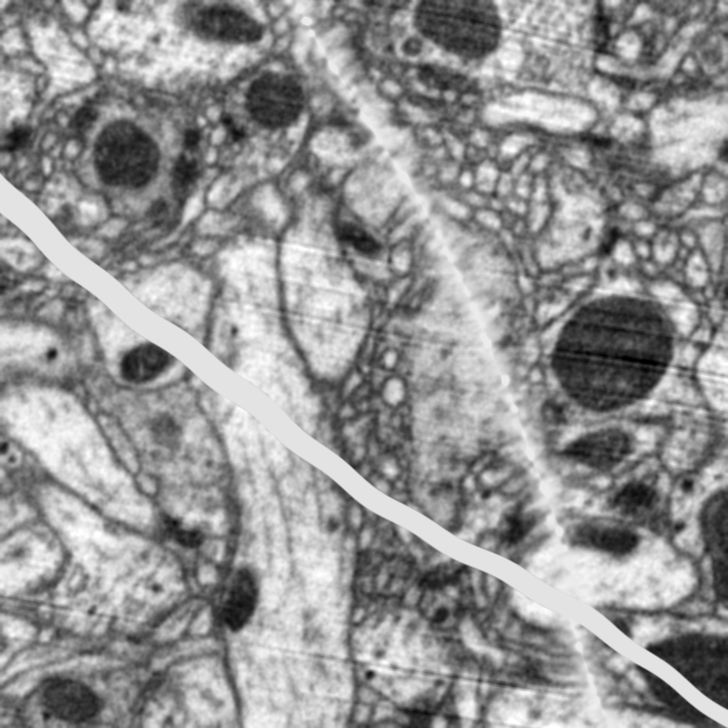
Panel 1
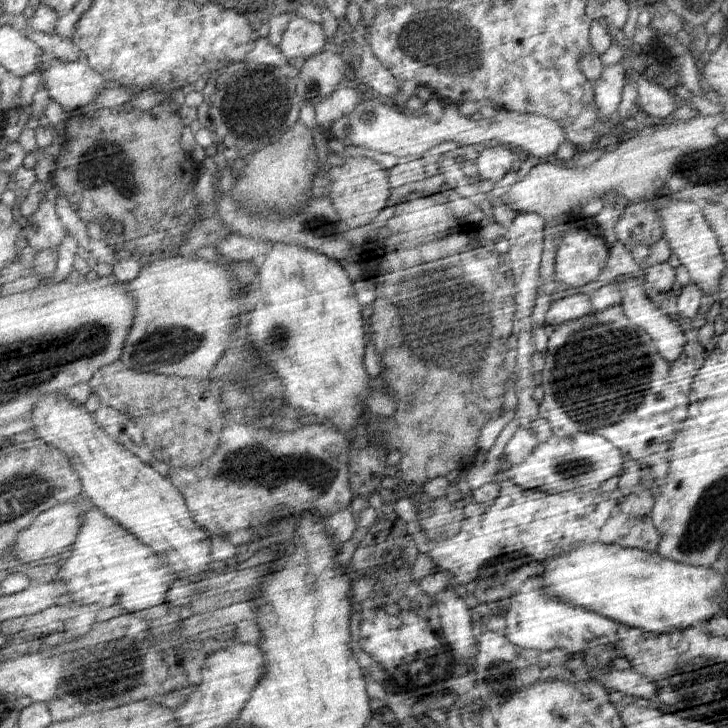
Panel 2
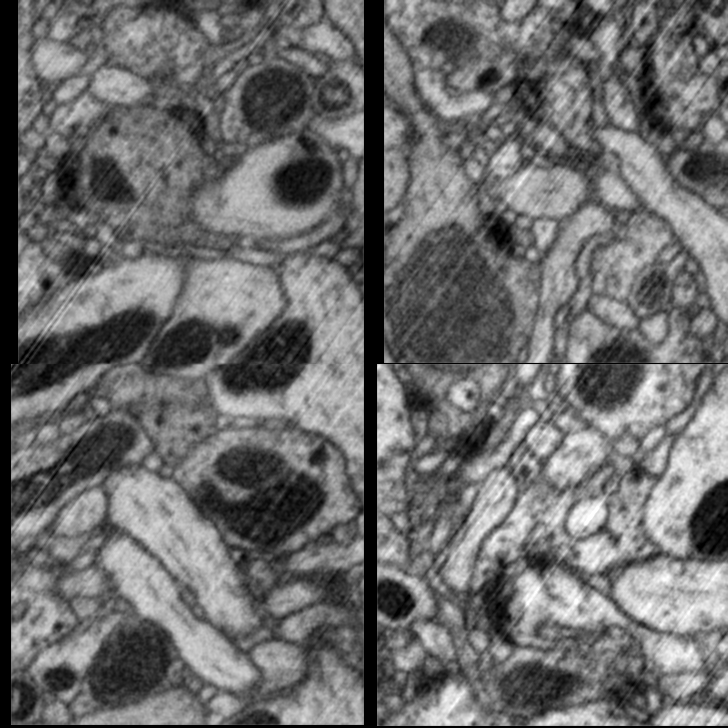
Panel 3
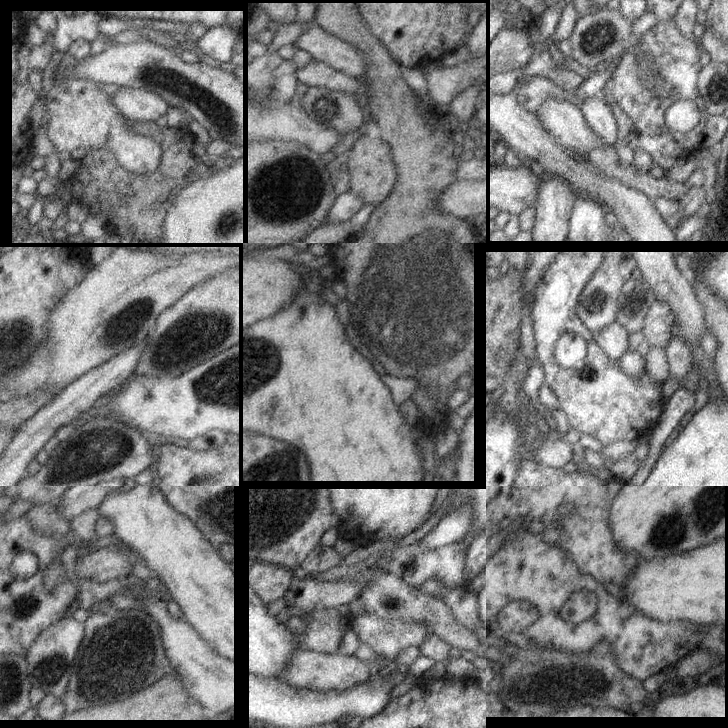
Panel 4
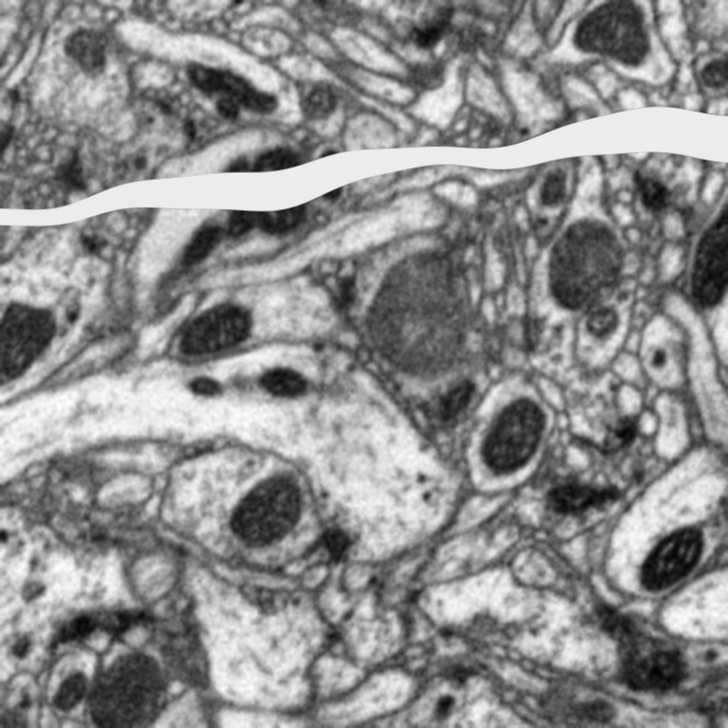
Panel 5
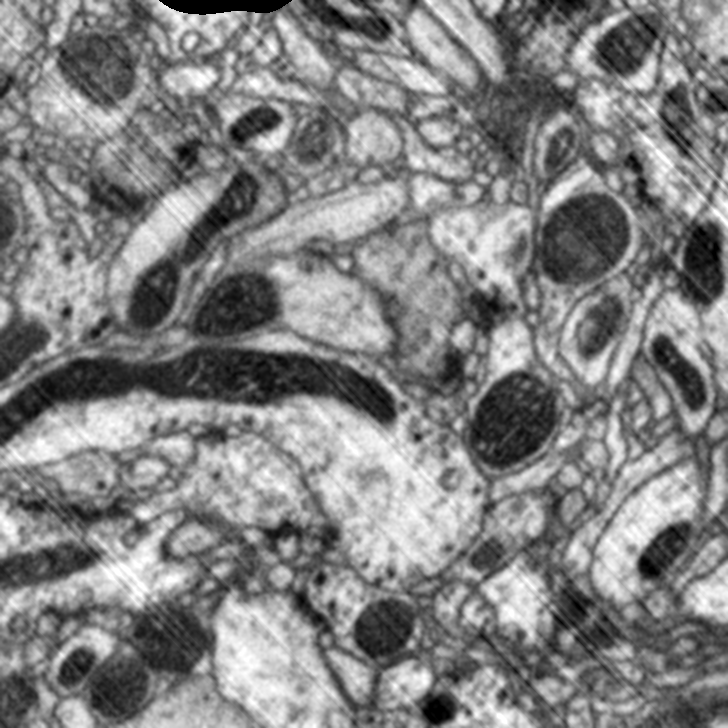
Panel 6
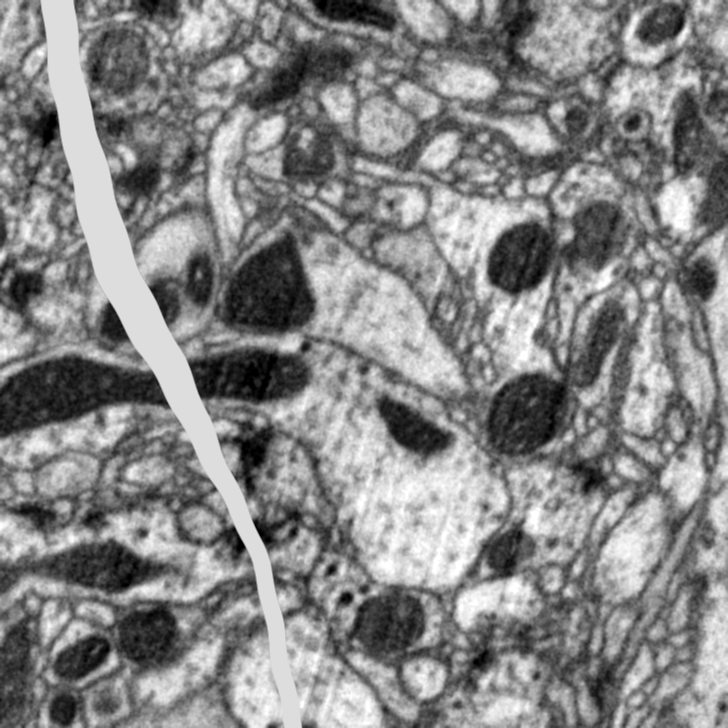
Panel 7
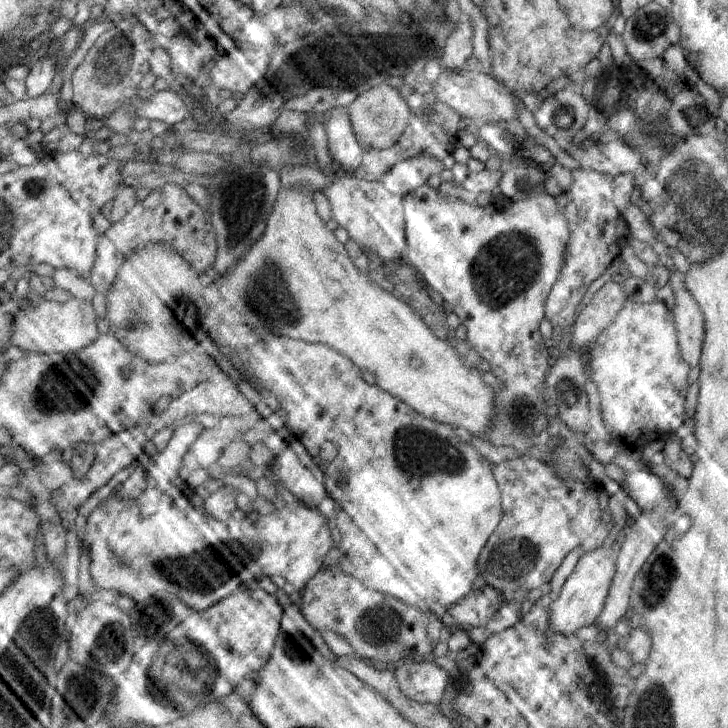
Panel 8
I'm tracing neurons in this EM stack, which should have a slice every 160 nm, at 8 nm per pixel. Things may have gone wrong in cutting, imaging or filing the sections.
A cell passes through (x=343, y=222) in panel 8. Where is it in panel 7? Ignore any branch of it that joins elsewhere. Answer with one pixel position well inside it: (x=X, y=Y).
(x=403, y=206)

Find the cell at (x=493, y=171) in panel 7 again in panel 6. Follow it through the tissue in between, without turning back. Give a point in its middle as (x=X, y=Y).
(x=448, y=163)

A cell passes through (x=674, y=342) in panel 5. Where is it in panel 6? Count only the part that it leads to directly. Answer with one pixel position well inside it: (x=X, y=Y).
(x=670, y=343)

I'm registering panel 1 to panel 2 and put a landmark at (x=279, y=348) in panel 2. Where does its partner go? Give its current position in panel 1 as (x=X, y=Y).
(x=288, y=346)

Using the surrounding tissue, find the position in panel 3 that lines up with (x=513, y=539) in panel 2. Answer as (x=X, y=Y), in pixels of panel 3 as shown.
(x=525, y=537)

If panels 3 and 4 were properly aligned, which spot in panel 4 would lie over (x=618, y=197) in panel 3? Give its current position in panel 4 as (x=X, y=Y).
(x=603, y=196)

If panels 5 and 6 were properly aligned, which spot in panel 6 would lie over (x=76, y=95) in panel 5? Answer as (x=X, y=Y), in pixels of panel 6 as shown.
(x=77, y=110)

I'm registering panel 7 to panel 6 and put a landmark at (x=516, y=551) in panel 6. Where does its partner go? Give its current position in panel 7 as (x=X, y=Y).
(x=528, y=547)

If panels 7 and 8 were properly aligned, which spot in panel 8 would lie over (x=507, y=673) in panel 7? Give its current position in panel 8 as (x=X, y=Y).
(x=493, y=678)

